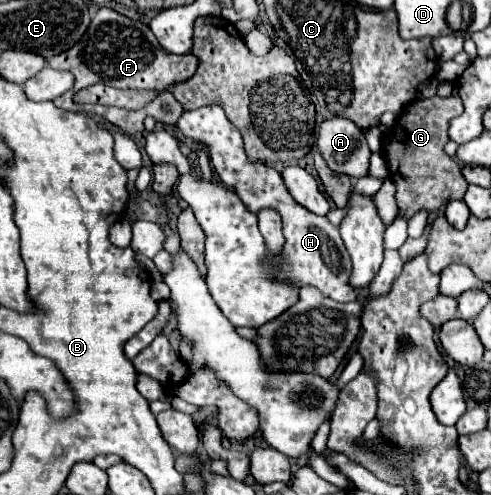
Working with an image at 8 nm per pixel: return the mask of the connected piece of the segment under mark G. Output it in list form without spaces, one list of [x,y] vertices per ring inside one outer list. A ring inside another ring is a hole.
[[[458,95],[450,98],[432,96],[426,100],[416,100],[404,108],[404,112],[396,122],[394,132],[386,136],[382,152],[388,160],[390,176],[398,188],[396,190],[398,206],[400,210],[406,212],[406,216],[412,216],[422,208],[432,212],[438,210],[444,202],[464,198],[468,182],[458,162],[444,152],[444,146],[450,140],[449,122],[462,112],[463,102]]]

